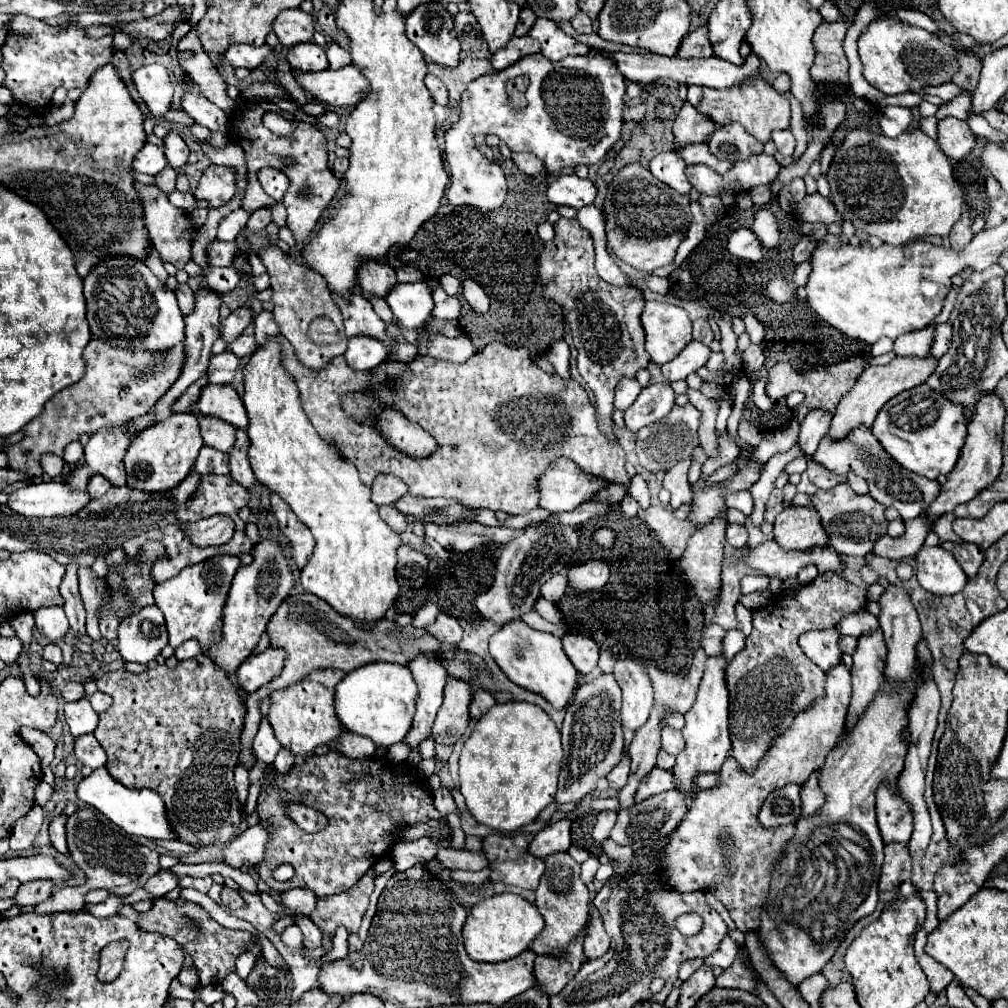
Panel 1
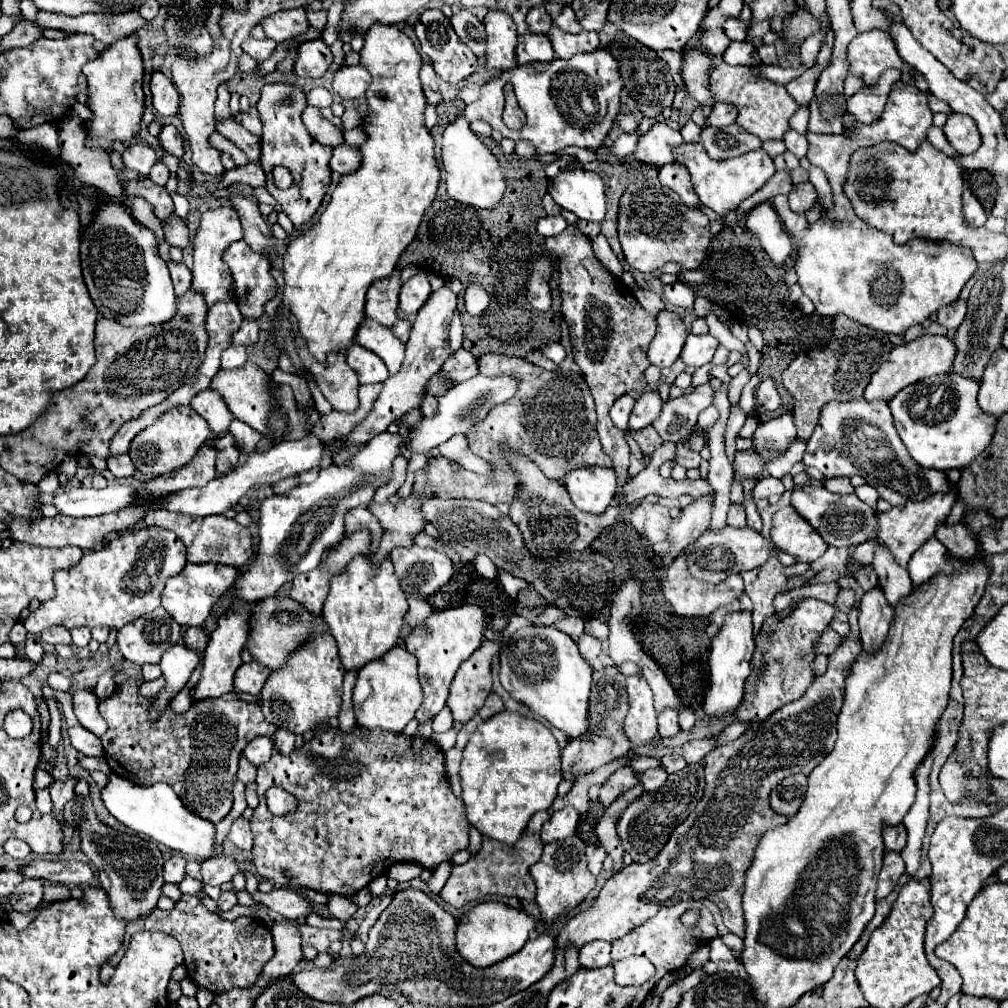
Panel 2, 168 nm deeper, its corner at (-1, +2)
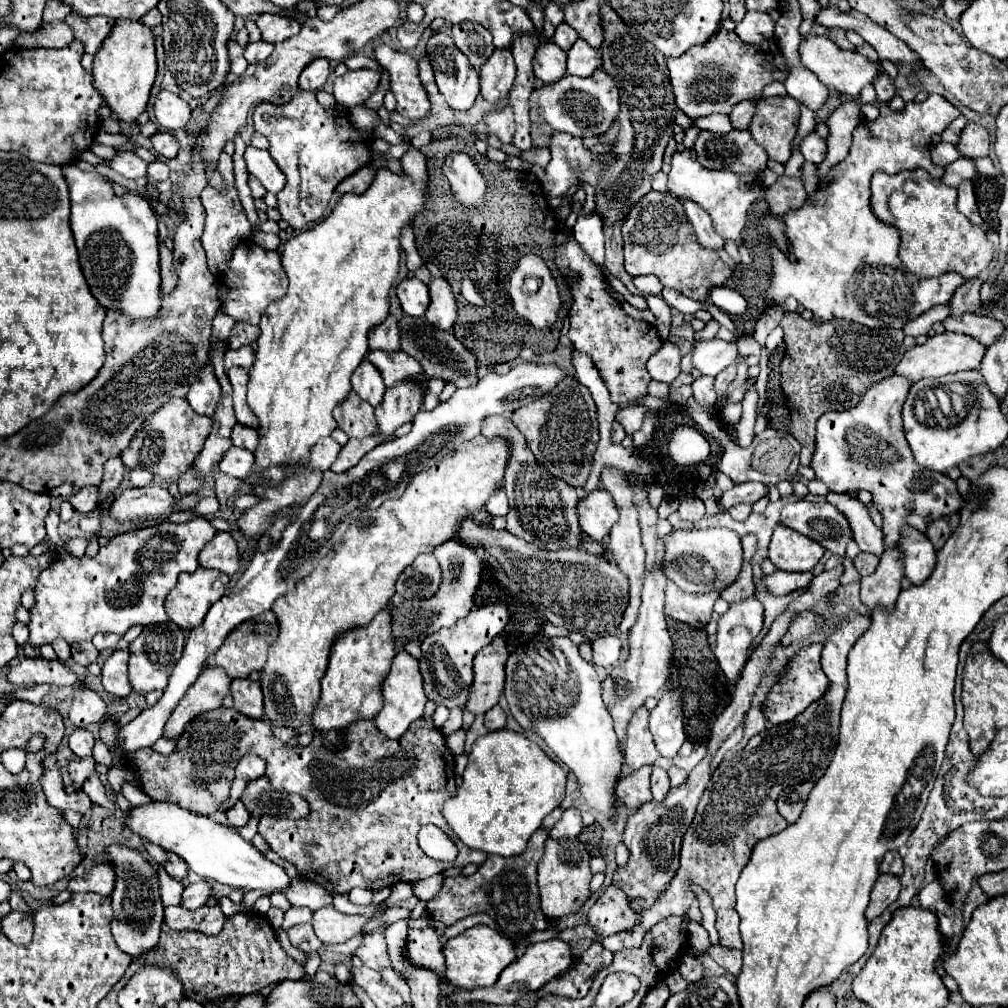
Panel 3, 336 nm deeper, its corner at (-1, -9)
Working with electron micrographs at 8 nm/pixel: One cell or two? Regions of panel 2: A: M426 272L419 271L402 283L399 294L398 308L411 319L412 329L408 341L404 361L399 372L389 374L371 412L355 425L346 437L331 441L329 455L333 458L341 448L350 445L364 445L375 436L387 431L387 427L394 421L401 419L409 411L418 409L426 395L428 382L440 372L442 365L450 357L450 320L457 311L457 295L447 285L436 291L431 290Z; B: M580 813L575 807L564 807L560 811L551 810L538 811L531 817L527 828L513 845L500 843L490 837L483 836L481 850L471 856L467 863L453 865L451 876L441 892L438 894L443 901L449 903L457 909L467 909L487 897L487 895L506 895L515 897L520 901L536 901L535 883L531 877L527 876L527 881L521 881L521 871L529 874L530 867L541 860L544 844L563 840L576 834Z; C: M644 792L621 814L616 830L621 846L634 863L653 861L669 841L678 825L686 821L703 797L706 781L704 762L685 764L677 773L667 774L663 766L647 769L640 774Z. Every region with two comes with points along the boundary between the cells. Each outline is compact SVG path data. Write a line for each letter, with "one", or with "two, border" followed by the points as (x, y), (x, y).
A: two, border (432, 291), (422, 305), (412, 319)
B: two, border (551, 812), (549, 818), (541, 826), (540, 839), (543, 844)
C: two, border (668, 774), (666, 781), (657, 789), (644, 791)

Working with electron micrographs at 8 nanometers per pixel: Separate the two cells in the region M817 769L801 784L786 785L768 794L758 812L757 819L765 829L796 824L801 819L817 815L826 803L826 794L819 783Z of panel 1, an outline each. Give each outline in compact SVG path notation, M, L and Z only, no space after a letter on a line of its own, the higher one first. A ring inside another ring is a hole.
M821 769L815 770L813 774L810 774L808 780L801 783L801 815L796 822L807 819L811 815L817 815L819 809L822 809L823 803L826 803L826 794L823 794L822 786L819 783L819 772Z
M801 784L786 785L768 794L758 812L757 819L765 829L796 824L801 815Z

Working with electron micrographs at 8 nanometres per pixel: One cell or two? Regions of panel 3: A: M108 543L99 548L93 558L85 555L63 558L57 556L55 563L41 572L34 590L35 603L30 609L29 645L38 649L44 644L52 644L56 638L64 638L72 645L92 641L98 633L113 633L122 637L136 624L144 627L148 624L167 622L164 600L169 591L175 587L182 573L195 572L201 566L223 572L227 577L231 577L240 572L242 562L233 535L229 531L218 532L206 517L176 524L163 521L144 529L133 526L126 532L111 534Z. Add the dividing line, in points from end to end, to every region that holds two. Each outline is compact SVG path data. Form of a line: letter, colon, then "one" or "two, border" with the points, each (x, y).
A: two, border (217, 531), (198, 552), (197, 562), (199, 565)

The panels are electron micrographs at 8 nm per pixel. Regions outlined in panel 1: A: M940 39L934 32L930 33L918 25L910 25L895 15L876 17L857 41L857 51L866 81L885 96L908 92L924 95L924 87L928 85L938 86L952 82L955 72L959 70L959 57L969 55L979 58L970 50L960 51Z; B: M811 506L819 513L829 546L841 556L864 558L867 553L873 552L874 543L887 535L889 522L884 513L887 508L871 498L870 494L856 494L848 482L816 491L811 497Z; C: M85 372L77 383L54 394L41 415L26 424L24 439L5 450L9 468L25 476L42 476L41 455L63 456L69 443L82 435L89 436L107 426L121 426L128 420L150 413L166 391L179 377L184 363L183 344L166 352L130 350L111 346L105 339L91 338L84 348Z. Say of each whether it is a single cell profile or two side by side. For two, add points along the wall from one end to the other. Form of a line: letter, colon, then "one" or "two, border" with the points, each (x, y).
A: one
B: one
C: one

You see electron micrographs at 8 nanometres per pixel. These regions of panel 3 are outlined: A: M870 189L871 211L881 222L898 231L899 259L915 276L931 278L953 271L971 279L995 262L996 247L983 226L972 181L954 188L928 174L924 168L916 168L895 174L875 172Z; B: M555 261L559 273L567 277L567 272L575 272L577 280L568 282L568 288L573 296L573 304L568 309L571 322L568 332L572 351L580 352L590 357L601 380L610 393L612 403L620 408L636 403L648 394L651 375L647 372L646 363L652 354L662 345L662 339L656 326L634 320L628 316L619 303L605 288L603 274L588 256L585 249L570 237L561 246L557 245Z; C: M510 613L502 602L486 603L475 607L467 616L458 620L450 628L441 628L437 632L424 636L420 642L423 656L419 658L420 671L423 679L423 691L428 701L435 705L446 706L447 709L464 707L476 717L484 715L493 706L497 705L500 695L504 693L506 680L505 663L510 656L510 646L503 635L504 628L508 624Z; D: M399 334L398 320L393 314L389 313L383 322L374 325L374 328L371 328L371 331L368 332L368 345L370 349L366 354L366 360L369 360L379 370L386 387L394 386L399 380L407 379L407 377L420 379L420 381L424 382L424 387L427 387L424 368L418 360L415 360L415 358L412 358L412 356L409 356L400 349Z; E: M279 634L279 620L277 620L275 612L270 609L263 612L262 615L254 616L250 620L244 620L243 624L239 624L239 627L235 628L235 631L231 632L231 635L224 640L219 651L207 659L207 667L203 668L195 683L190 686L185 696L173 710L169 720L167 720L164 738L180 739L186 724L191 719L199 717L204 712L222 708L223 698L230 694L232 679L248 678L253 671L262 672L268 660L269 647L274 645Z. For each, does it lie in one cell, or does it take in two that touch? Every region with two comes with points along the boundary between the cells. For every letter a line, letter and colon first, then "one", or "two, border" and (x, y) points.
A: two, border (957, 188), (956, 207), (972, 223), (982, 226)
B: one
C: two, border (502, 634), (498, 634), (472, 658), (472, 676), (464, 706)
D: two, border (370, 349), (385, 350), (399, 349)
E: two, border (207, 666), (219, 666), (232, 678)

